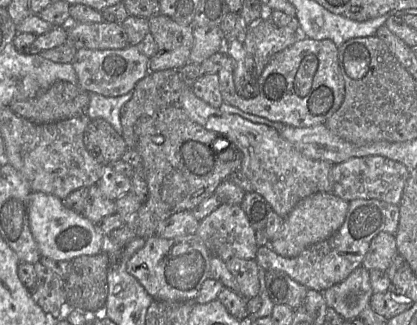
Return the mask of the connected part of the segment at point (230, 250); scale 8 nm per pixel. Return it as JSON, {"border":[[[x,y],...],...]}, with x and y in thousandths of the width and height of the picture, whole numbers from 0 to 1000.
{"border":[[[528,628],[480,680],[468,720],[511,788],[535,803],[554,794],[614,797],[621,763],[614,708],[576,631]]]}

